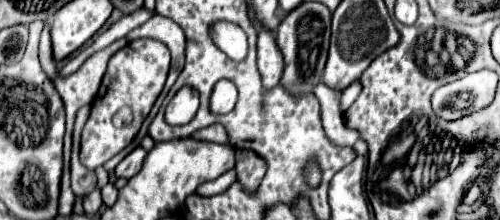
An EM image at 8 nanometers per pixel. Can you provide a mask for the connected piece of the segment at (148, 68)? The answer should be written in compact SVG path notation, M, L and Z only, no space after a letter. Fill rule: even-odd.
M136 39L130 41L124 49L120 49L108 62L106 72L114 72L112 77L104 77L102 81L102 93L92 105L92 115L84 127L82 133L82 149L80 149L80 161L88 169L102 167L108 159L112 159L116 153L120 153L126 145L132 143L136 133L142 127L142 121L148 117L150 109L154 107L164 81L168 77L168 67L170 67L171 55L168 47L156 39ZM128 105L134 113L132 123L116 127L112 123L112 115Z

